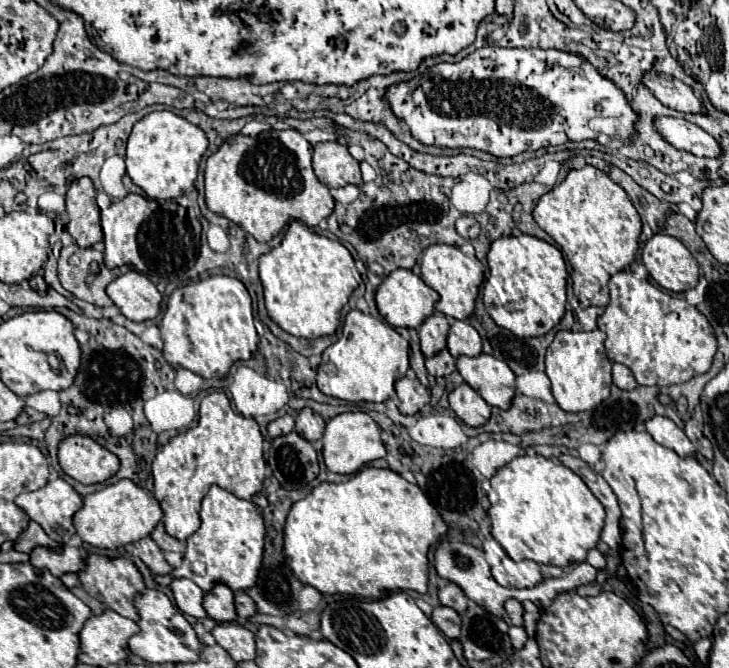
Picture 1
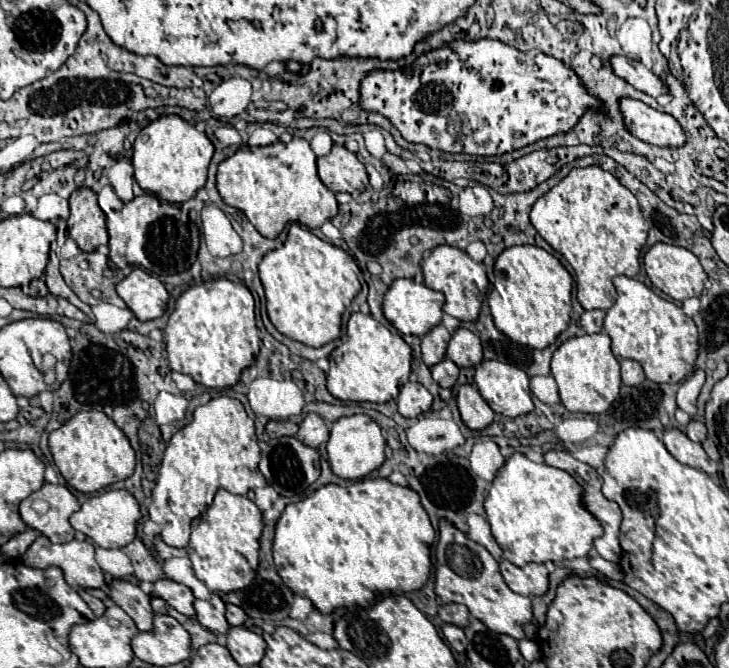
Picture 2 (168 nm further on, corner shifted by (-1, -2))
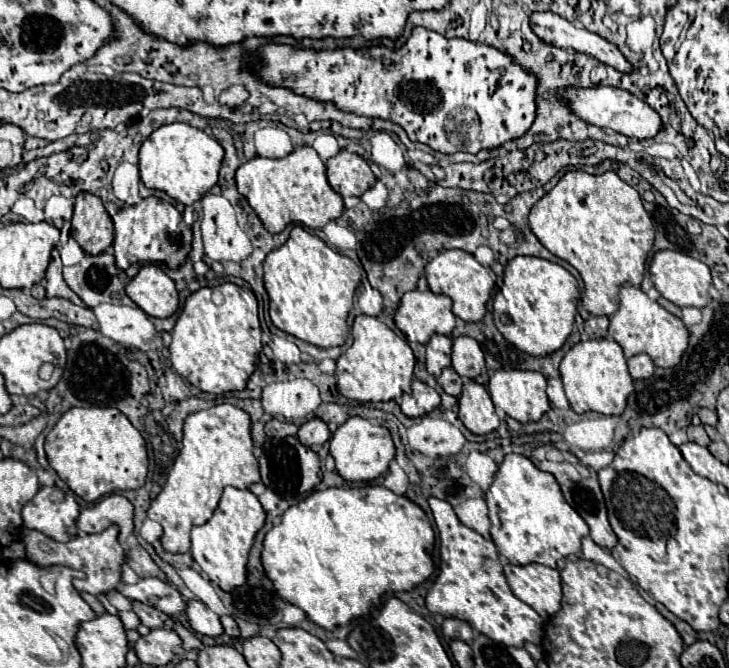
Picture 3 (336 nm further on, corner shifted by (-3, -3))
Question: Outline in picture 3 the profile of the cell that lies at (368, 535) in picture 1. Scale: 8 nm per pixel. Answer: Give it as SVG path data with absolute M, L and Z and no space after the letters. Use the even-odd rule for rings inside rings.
M365 485L365 487L329 487L315 491L297 505L291 505L279 525L275 525L263 541L263 567L273 581L277 593L301 607L307 617L323 629L335 629L347 625L355 617L370 613L371 607L379 605L387 593L411 591L419 583L429 579L433 573L433 545L435 533L425 511L387 487Z

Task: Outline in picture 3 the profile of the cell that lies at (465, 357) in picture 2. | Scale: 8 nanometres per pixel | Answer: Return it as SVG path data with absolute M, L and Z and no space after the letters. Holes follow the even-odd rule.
M467 335L453 339L451 359L453 359L453 369L465 379L475 379L481 373L481 367L485 365L479 343Z

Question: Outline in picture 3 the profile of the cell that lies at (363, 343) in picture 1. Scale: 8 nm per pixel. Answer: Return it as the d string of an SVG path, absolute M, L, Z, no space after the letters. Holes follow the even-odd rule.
M357 315L351 327L353 345L337 359L335 379L343 397L353 401L393 401L411 389L415 355L407 341L395 335L385 323L375 317Z

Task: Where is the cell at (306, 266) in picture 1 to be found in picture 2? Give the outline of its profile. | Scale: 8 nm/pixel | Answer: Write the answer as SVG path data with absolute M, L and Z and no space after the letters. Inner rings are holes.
M291 224L285 244L265 254L259 264L269 320L281 334L313 348L337 340L341 336L341 316L361 290L360 272L347 252L317 238L305 226Z

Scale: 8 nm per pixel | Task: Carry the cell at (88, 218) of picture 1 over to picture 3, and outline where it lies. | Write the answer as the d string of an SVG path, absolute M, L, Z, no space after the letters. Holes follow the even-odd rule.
M79 193L75 197L71 237L89 255L99 255L113 243L113 221L97 195Z

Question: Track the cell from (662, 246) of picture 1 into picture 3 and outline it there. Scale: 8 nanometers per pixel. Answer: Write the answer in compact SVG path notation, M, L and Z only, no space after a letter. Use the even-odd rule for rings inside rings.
M671 249L657 251L649 263L649 273L651 273L651 281L653 281L655 289L665 299L675 303L677 307L703 307L703 305L707 305L707 301L711 301L711 297L709 297L709 287L711 287L709 267L685 253L671 251Z

